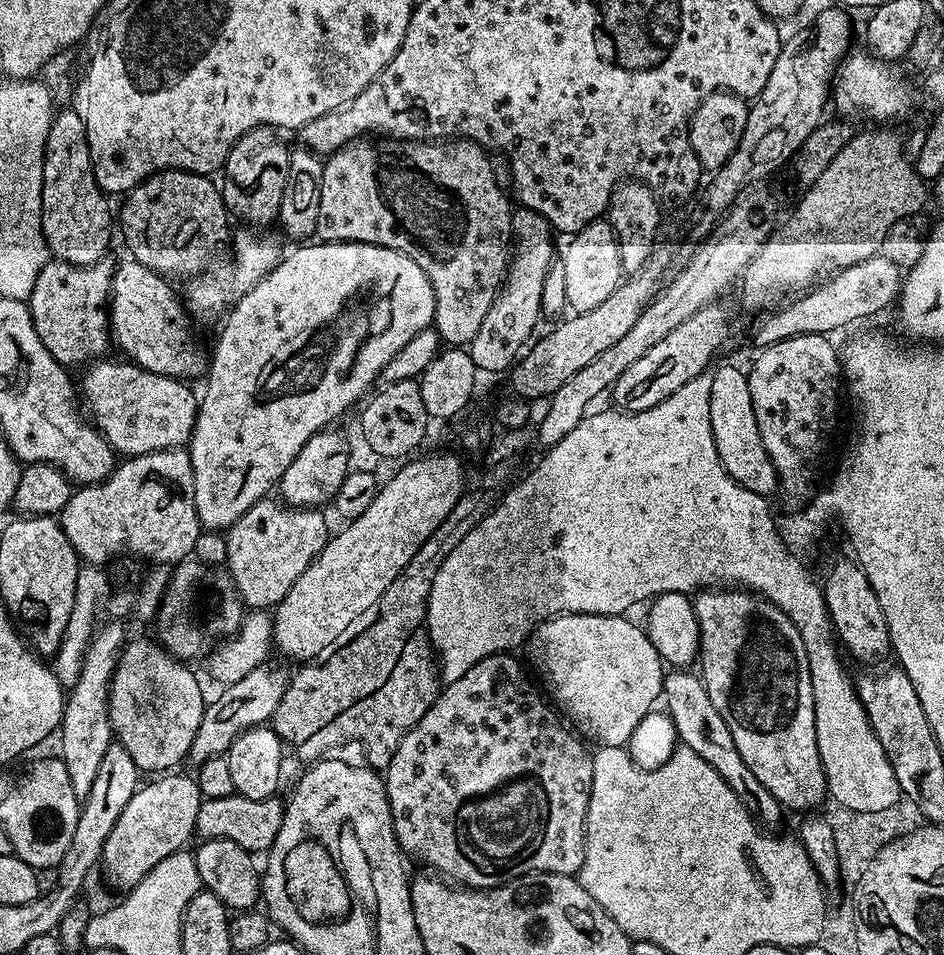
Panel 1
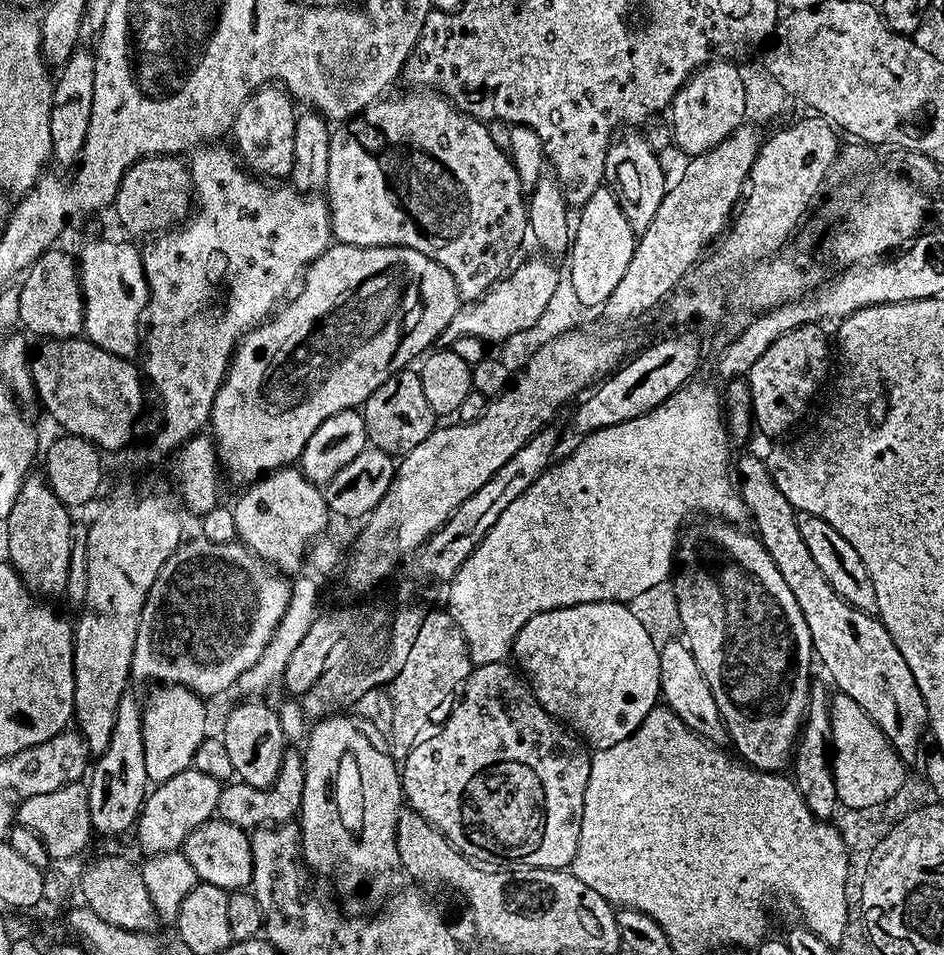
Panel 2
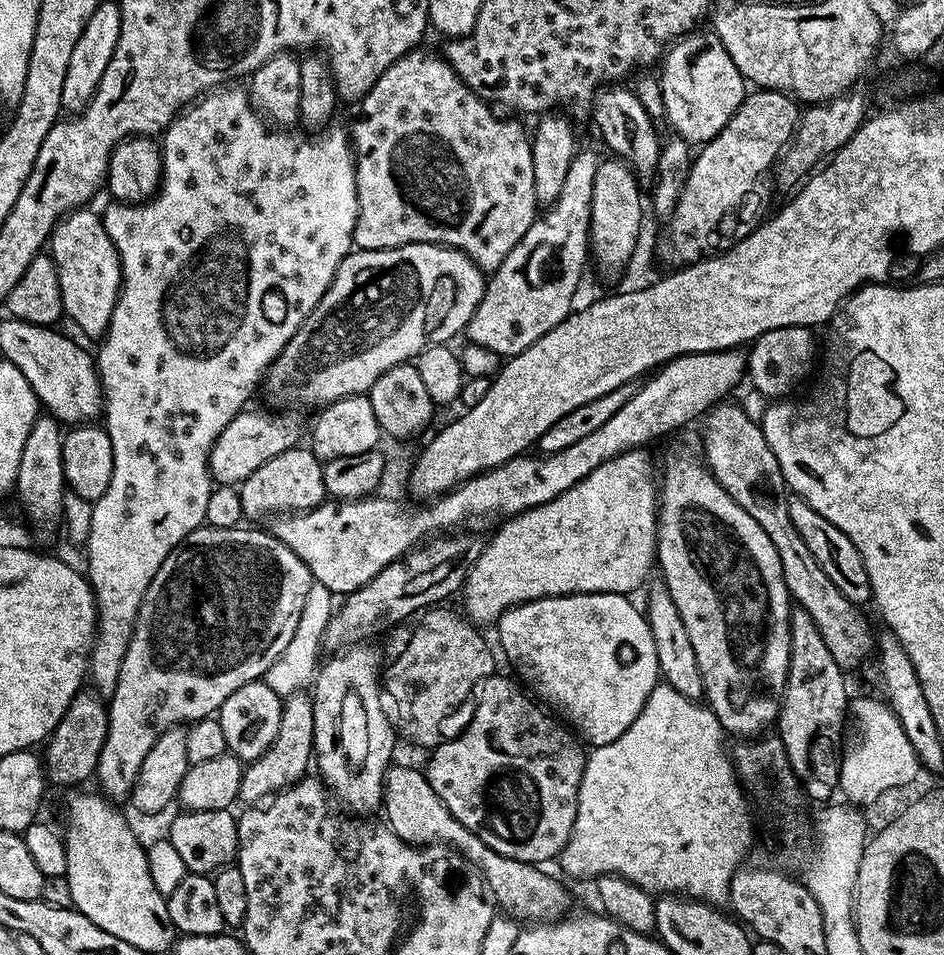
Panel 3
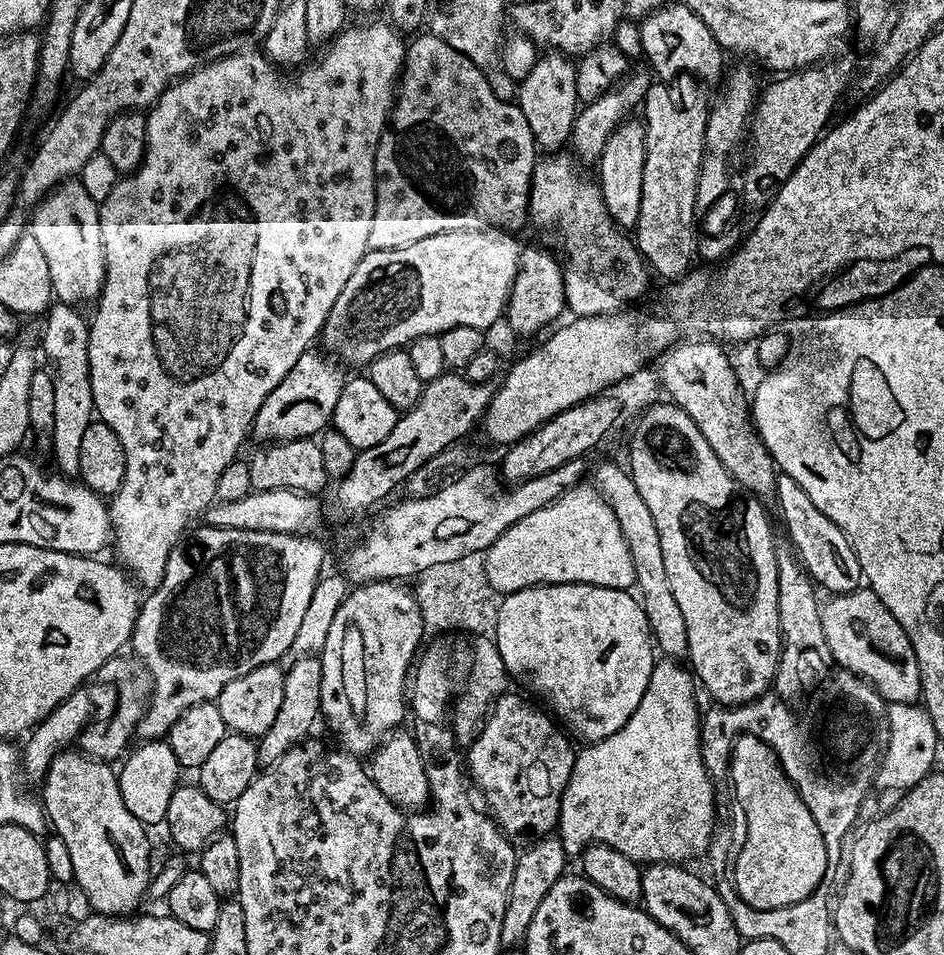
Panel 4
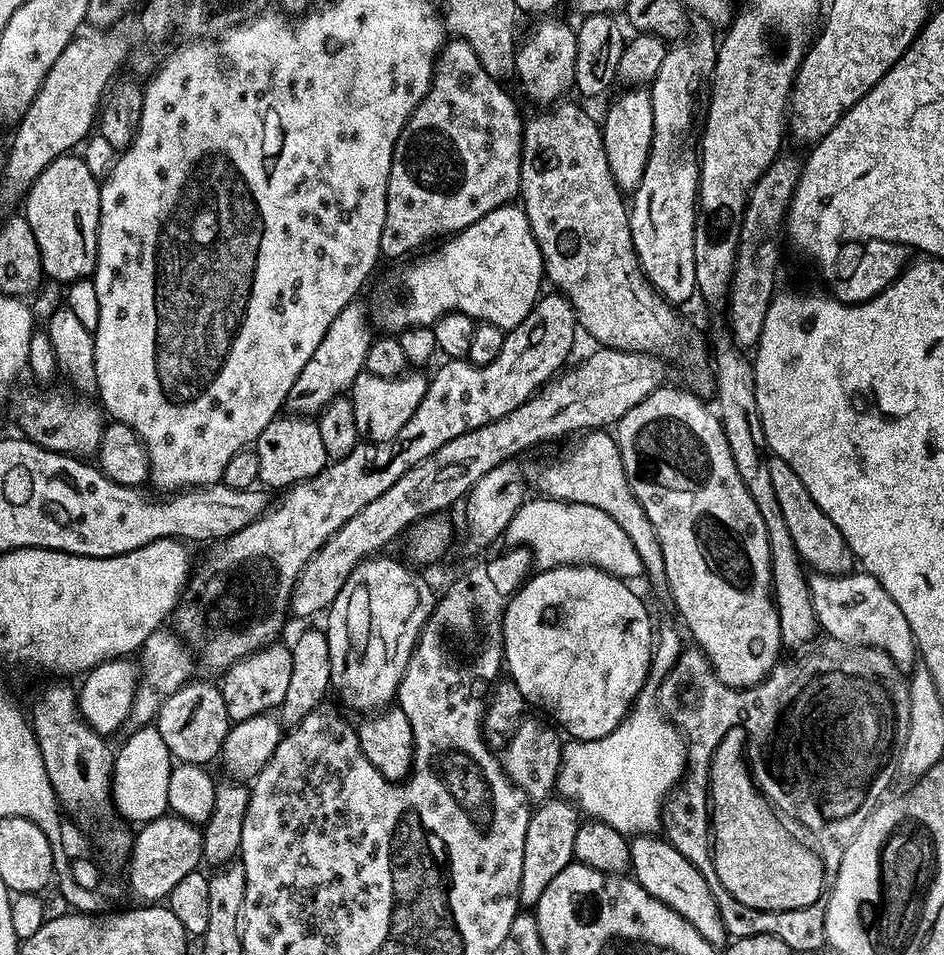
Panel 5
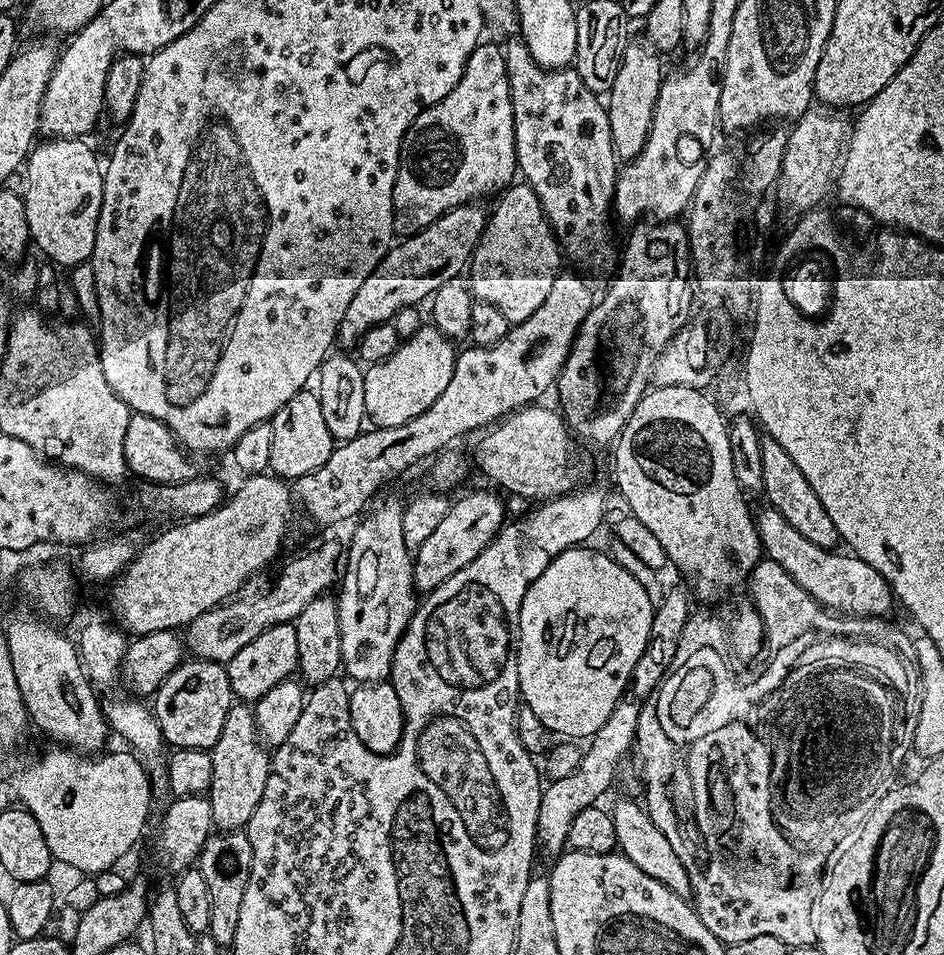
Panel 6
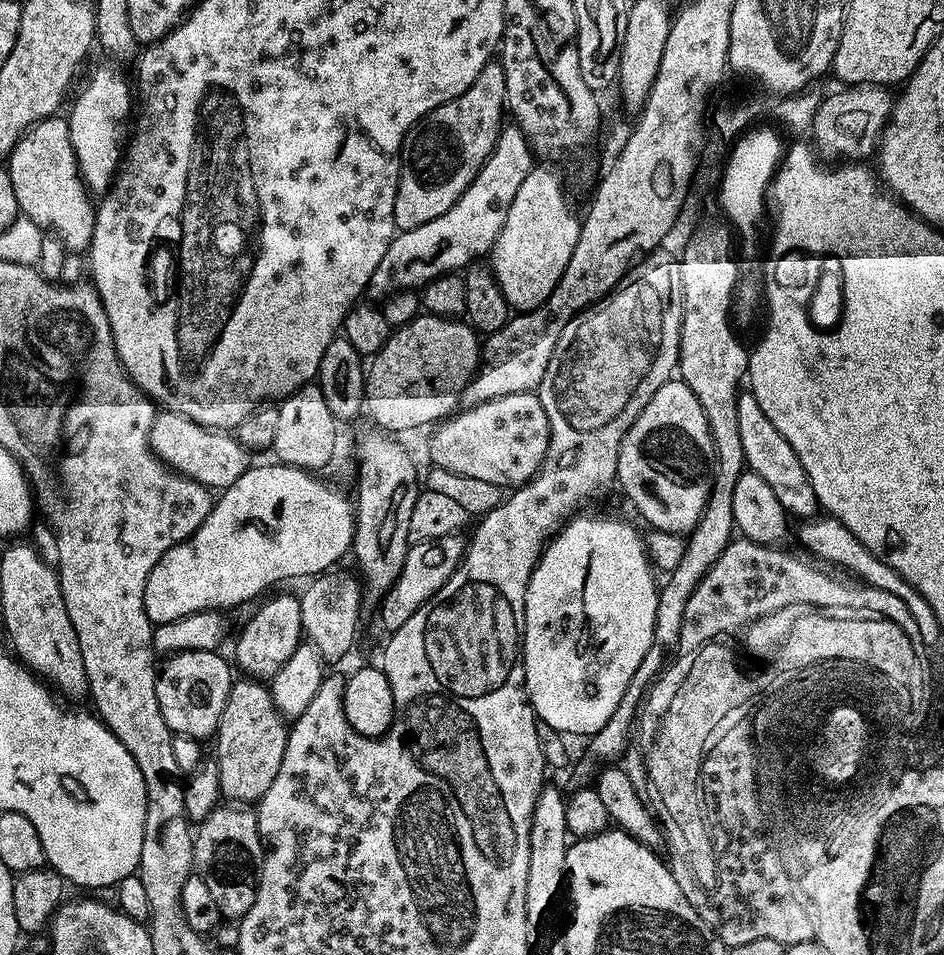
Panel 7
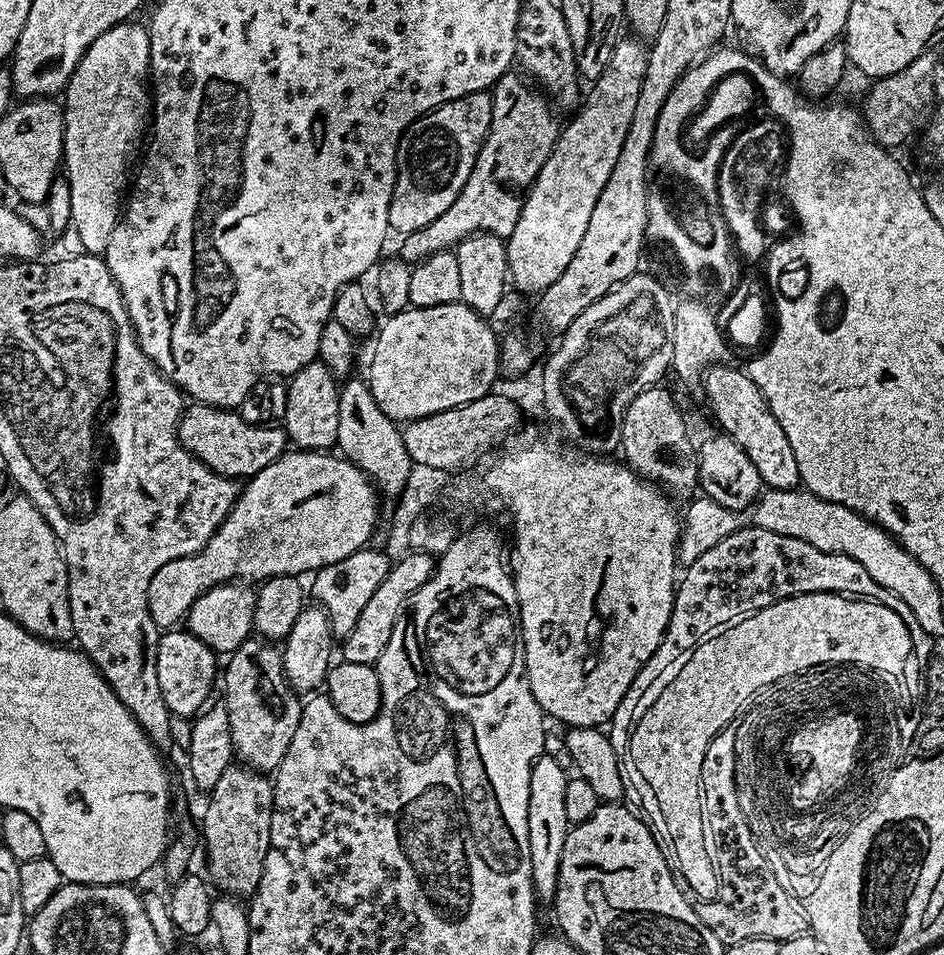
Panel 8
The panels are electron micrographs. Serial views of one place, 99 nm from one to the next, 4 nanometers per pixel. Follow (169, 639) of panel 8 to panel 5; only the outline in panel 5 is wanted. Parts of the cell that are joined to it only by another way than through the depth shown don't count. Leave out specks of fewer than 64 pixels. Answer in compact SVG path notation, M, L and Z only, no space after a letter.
M189 679L177 692L170 694L166 702L162 702L154 726L158 734L162 734L162 742L166 742L172 757L179 763L208 766L211 760L215 761L219 757L230 721L219 687L208 680L196 679Z

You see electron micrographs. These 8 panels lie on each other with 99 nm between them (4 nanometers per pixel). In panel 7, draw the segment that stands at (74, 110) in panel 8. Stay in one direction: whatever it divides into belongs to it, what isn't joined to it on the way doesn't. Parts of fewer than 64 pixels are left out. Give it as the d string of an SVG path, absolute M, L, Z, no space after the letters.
M107 63L98 65L89 74L88 81L81 86L72 104L72 113L66 116L70 142L80 167L80 178L92 194L103 194L112 185L112 178L120 167L124 149L130 139L130 117L134 112L134 92L128 89L124 81L124 72L120 69L123 67Z

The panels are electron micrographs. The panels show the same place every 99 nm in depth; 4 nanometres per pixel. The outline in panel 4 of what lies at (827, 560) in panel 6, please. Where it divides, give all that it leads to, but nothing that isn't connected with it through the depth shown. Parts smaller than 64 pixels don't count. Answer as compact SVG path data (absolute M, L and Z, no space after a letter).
M867 586L855 588L852 592L837 592L829 595L821 603L822 634L826 634L826 646L830 650L832 659L841 669L853 672L864 681L868 681L881 698L888 704L915 704L921 699L920 667L918 658L914 654L914 646L906 634L906 630L886 610L886 602L878 598Z

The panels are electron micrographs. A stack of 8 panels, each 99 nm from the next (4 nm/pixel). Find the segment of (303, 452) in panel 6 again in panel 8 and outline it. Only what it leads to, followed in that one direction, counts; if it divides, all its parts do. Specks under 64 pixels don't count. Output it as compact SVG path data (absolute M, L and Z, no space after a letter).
M313 362L302 366L287 381L286 414L282 427L287 439L297 449L306 452L323 452L331 449L338 438L338 410L340 409L340 388L337 377L325 364Z

